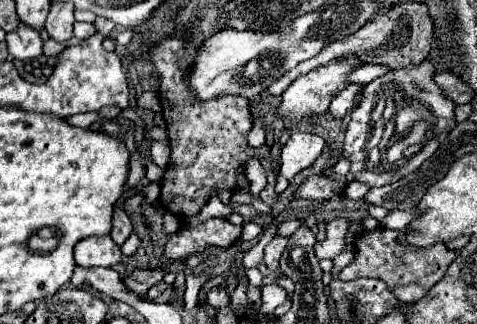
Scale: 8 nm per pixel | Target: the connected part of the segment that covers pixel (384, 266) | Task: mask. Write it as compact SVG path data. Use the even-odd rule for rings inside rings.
M375 229L375 231L363 231L355 241L355 259L351 265L343 269L343 281L359 279L359 277L375 277L387 283L389 291L401 301L401 303L415 303L429 289L443 279L447 273L447 267L455 259L455 251L449 251L443 243L431 245L431 247L403 247L397 245L395 239L401 231L389 231L389 229Z

